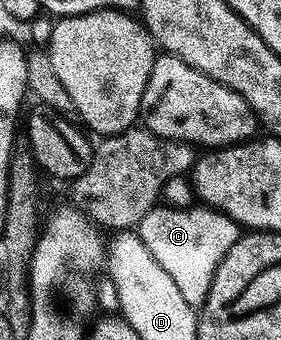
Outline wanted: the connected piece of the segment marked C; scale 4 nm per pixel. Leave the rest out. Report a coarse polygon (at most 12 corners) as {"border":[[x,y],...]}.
{"border":[[157,205],[138,234],[193,309],[238,224],[212,205]]}

